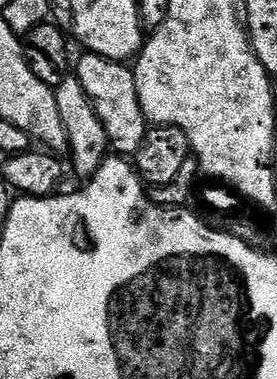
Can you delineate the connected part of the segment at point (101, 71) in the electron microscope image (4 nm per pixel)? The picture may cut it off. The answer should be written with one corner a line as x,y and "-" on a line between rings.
84,52
82,56
83,58
76,65
74,62
73,73
78,77
81,87
85,87
85,95
97,111
97,119
101,119
101,127
105,127
110,148
124,158
134,158
149,128
147,116
144,115
137,99
134,68
121,61
105,59
96,53

